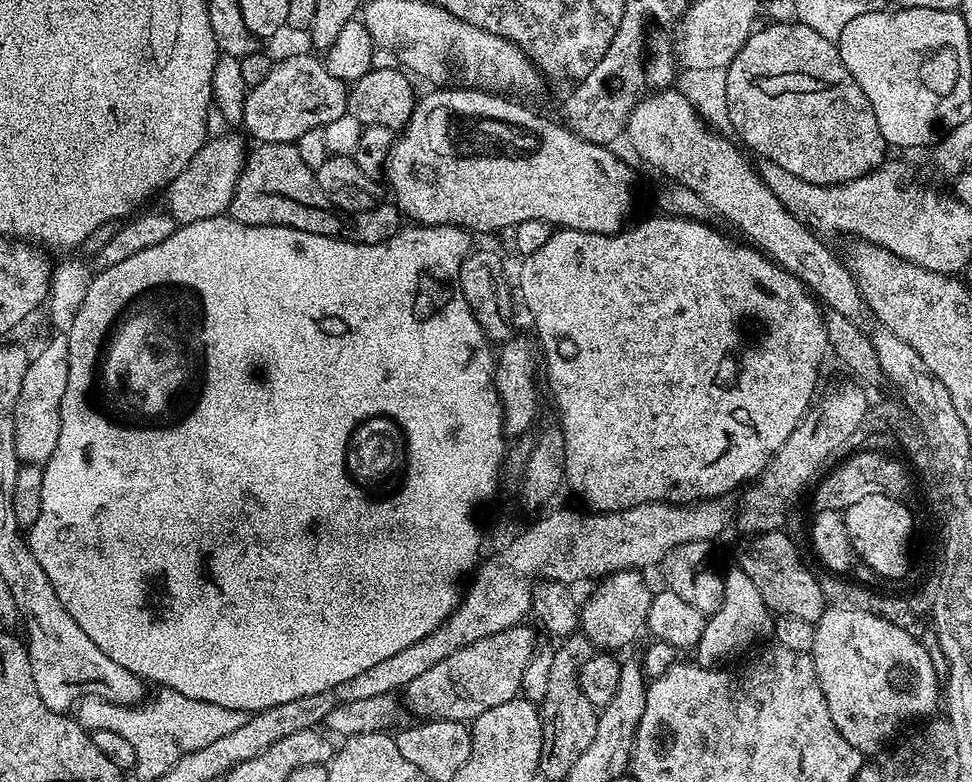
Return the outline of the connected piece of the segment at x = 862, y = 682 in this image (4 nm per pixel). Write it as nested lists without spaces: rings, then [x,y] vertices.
[[[828,606],[825,607],[824,613],[822,614],[822,618],[820,620],[817,620],[816,623],[816,633],[814,634],[814,646],[812,647],[812,651],[810,653],[812,658],[812,665],[814,666],[814,670],[816,671],[816,677],[818,678],[818,682],[822,686],[822,694],[826,698],[826,706],[830,710],[830,718],[834,718],[834,726],[838,726],[838,730],[842,734],[842,738],[846,738],[846,742],[850,742],[850,746],[854,746],[859,750],[862,754],[869,754],[868,752],[876,752],[879,750],[880,747],[883,746],[884,743],[887,742],[888,739],[891,738],[892,735],[896,732],[896,727],[899,726],[900,723],[903,722],[903,720],[908,720],[911,718],[911,716],[924,716],[927,717],[929,714],[927,712],[932,712],[936,708],[936,703],[941,703],[942,700],[942,676],[940,673],[940,676],[938,673],[936,673],[936,664],[934,661],[932,661],[932,656],[930,653],[927,652],[926,649],[923,648],[922,645],[919,644],[918,641],[915,640],[914,637],[911,636],[909,629],[907,627],[904,627],[902,625],[895,625],[894,622],[888,621],[886,618],[882,616],[877,616],[876,614],[872,612],[867,612],[864,609],[858,609],[858,608],[852,608],[849,606]]]

